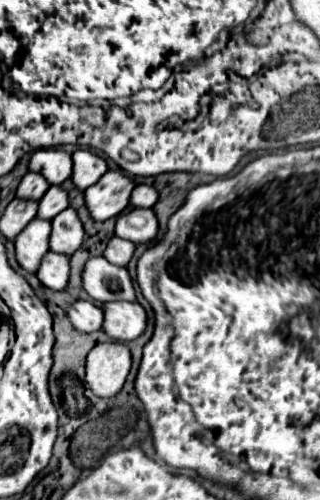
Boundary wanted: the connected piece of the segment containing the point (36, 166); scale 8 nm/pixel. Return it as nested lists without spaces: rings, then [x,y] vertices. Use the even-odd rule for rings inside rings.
[[[38,149],[32,155],[30,171],[42,173],[50,185],[62,185],[72,177],[70,153],[62,149]]]

